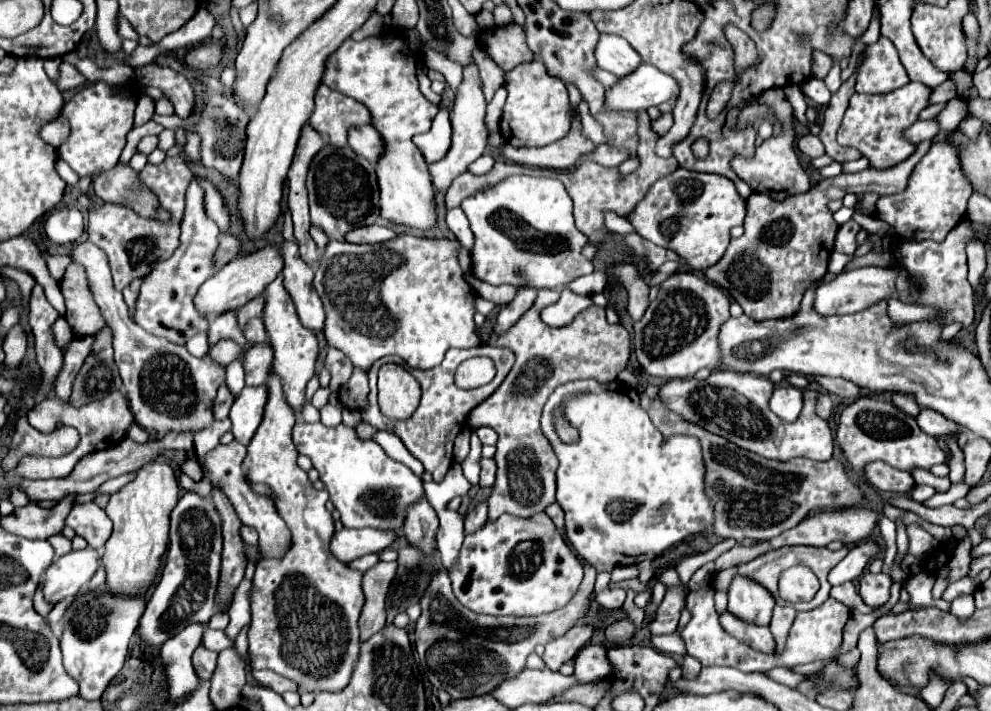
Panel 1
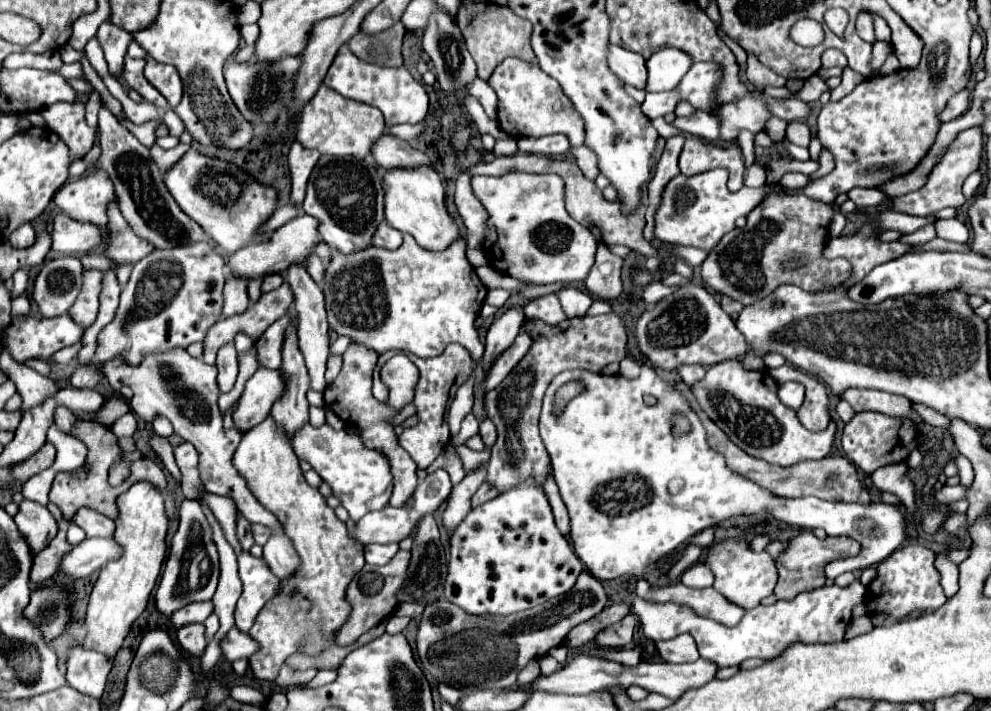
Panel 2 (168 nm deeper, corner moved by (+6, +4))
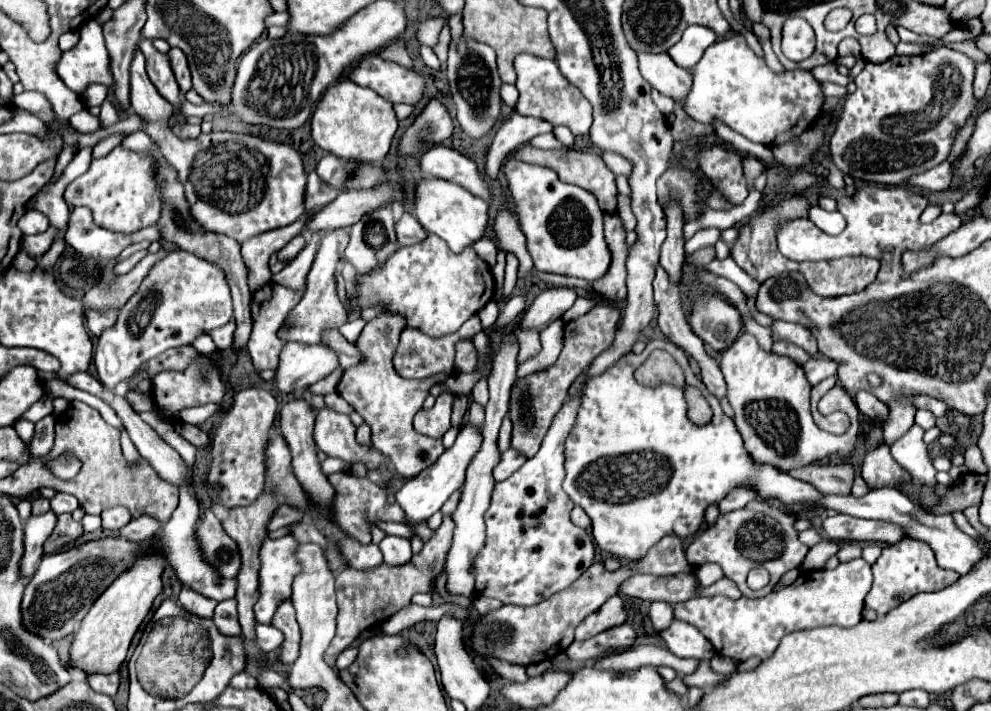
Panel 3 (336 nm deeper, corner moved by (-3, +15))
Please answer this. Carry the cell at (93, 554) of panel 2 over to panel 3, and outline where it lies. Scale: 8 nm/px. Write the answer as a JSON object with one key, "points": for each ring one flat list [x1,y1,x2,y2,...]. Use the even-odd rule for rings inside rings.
{"points":[[139,516,139,518,133,518,125,528,121,528,119,534,127,540,141,542,141,540,149,540,151,536,155,536,155,532,159,532,159,526,161,522,155,520,153,516]]}

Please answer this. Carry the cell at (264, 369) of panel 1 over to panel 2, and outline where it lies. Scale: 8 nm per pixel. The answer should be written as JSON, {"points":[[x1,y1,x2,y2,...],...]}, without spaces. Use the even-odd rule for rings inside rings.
{"points":[[284,315,282,319,274,321,264,335,258,339,256,349,258,349,258,363,266,369,278,369,280,367,280,353,282,353,282,343,284,343,284,329,290,323,288,315]]}

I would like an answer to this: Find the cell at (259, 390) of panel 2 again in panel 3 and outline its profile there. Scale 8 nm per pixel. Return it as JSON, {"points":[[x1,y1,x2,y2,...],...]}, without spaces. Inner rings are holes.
{"points":[[289,342,279,358,279,368,277,368,277,388,281,392,295,392,301,394,307,386,315,384,317,380,323,380,325,376,329,376,335,368,339,368,339,358,335,356,335,352,325,346,325,344,295,344]]}

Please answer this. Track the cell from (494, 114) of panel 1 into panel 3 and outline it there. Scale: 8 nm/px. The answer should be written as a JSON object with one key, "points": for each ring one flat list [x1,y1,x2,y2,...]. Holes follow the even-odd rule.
{"points":[[485,238,483,242,479,240,477,246,473,246,473,248,475,248,475,252,479,254,479,258,483,258,491,268,495,266,495,262,497,262,497,246,493,244,491,238]]}

